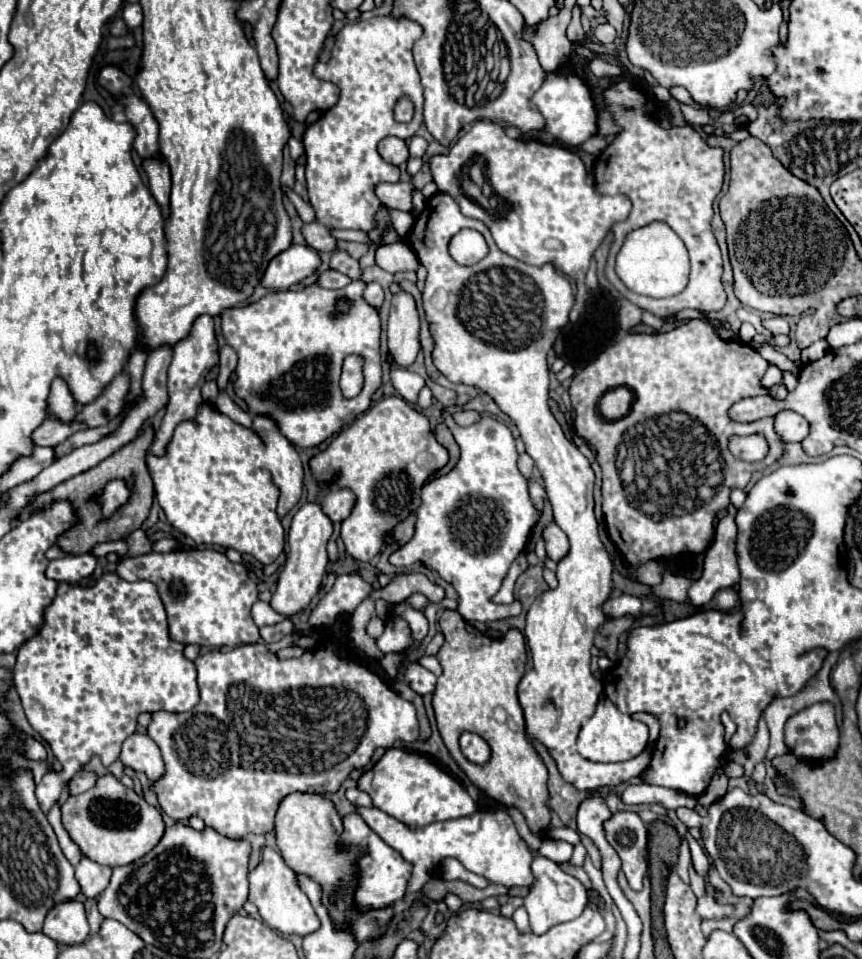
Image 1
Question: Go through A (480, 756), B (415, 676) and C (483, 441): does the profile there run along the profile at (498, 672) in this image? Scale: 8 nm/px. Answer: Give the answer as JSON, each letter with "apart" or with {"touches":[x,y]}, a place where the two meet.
{"A":{"touches":[482,739]},"B":{"touches":[435,685]},"C":{"touches":[461,616]}}

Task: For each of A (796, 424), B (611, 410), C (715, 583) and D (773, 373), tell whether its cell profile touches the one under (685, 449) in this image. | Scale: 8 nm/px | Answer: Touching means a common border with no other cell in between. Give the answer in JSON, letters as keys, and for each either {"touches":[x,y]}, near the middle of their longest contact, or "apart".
{"A":{"touches":[776,432]},"B":{"touches":[605,393]},"C":{"touches":[713,535]},"D":{"touches":[762,377]}}

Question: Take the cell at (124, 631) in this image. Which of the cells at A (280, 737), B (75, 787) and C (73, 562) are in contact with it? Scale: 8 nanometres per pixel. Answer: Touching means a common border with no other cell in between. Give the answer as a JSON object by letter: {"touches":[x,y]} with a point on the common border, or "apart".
{"A":{"touches":[195,705]},"B":{"touches":[75,773]},"C":{"touches":[69,582]}}

